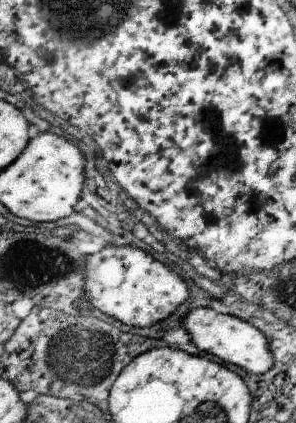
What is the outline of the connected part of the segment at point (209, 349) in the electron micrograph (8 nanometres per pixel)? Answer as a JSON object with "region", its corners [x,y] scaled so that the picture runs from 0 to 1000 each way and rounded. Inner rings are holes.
{"region":[[[699,726],[645,730],[622,749],[618,775],[639,787],[652,813],[679,832],[699,839],[747,846],[760,861],[794,861],[841,884],[889,884],[922,865],[922,837],[909,827],[909,809],[895,794],[855,775],[838,761],[821,761],[801,747],[760,747],[750,740],[730,740],[726,733]]]}

